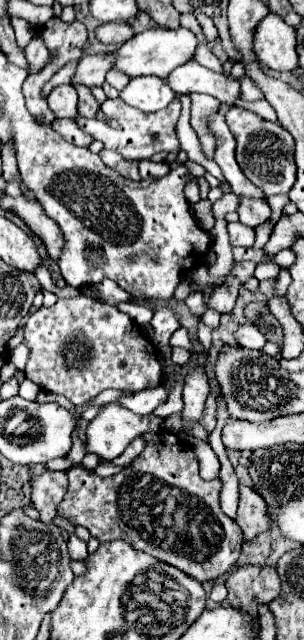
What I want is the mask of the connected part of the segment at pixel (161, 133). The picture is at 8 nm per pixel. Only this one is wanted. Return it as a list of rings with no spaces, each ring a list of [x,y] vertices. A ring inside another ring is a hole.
[[[120,98],[106,100],[102,106],[104,106],[106,120],[116,120],[118,122],[116,128],[108,126],[106,120],[96,120],[96,118],[94,120],[78,118],[76,122],[78,122],[78,126],[82,130],[86,130],[88,134],[92,134],[94,140],[104,142],[106,148],[116,150],[120,156],[124,156],[124,158],[136,158],[136,160],[146,160],[146,158],[152,158],[158,152],[176,152],[180,148],[176,132],[174,132],[178,116],[180,116],[180,100],[178,98],[174,98],[168,104],[168,108],[164,108],[162,112],[154,112],[154,114],[140,112],[140,110],[124,104]]]

